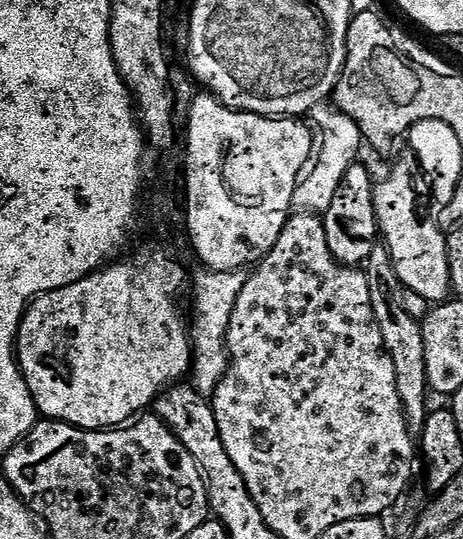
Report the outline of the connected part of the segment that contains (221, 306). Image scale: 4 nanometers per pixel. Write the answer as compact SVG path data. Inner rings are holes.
M200 270L196 276L196 313L190 316L190 335L192 337L192 367L190 384L196 393L210 398L215 392L218 382L224 376L230 363L228 359L228 343L226 333L230 314L234 310L234 302L242 290L246 276L239 272L210 272Z

